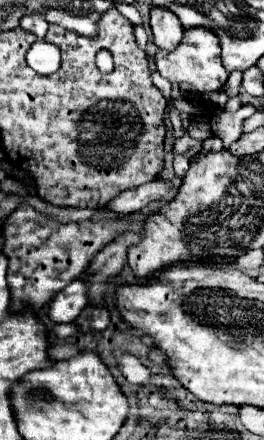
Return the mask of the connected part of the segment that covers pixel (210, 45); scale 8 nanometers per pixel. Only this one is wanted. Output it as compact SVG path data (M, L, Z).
M208 28L184 30L184 38L176 50L172 50L172 52L158 50L156 52L156 68L158 68L160 76L168 78L172 84L186 82L186 84L194 86L200 94L220 90L220 88L224 88L224 84L228 80L228 72L224 70L224 66L220 62L218 36L214 32L208 32Z

